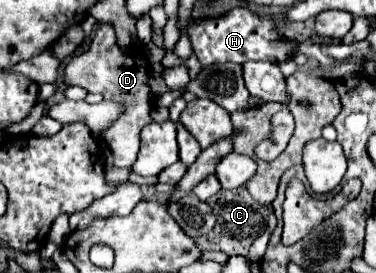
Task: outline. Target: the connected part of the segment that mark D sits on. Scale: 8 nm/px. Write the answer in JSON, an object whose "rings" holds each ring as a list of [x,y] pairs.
{"rings":[[[98,24],[96,34],[92,38],[92,44],[86,52],[80,56],[74,56],[66,68],[64,68],[64,82],[68,86],[80,86],[86,92],[98,92],[104,96],[104,100],[114,100],[124,106],[124,114],[104,130],[102,140],[108,144],[114,156],[114,166],[118,168],[132,168],[138,156],[140,148],[140,130],[152,122],[150,110],[154,108],[154,94],[150,92],[148,78],[150,78],[150,68],[146,60],[134,60],[138,56],[132,56],[132,50],[124,50],[118,44],[116,30],[112,24]]]}

